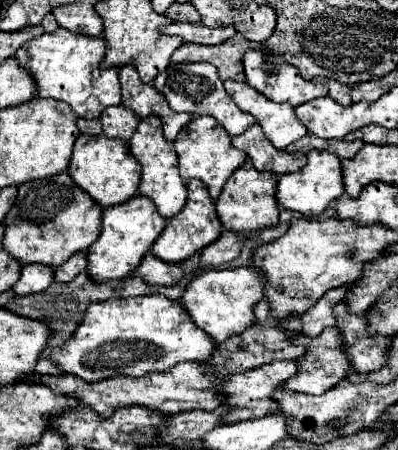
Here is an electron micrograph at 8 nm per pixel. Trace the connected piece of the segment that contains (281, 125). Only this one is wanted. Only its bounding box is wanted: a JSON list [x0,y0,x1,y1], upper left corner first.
[225,80,307,150]

